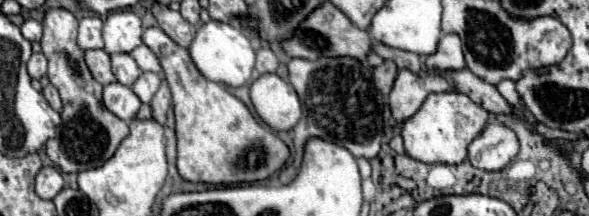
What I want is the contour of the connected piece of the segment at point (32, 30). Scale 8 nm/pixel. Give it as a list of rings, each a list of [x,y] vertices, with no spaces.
[[[26,19],[24,25],[22,25],[22,35],[28,39],[28,41],[40,41],[42,39],[42,23],[36,21],[36,19]]]

